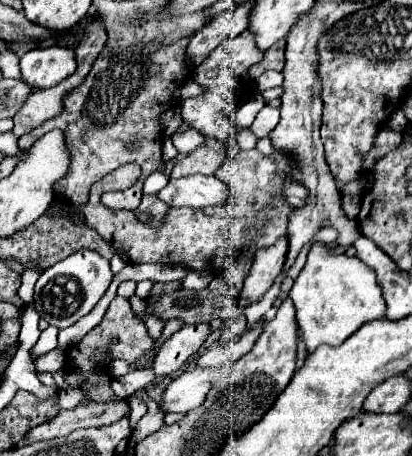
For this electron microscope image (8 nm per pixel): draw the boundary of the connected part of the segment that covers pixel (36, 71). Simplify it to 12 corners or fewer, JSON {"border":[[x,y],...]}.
{"border":[[65,46],[29,50],[21,80],[53,88],[73,74],[75,54]]}

